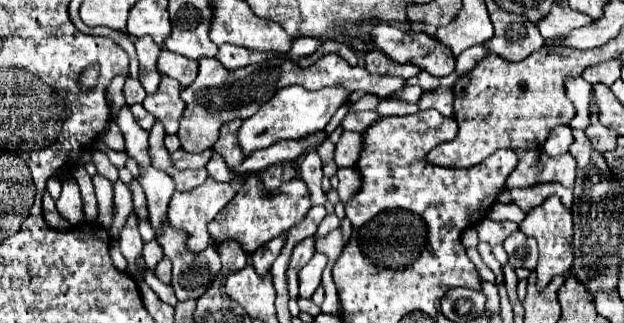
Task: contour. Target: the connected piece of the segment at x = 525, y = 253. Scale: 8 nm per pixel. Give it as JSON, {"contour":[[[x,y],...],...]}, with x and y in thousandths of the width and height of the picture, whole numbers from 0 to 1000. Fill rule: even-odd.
{"contour":[[[827,712],[824,724],[817,724],[808,743],[808,774],[814,780],[814,817],[821,830],[846,830],[856,836],[859,811],[862,811],[862,768],[856,737],[840,731],[833,712]]]}

